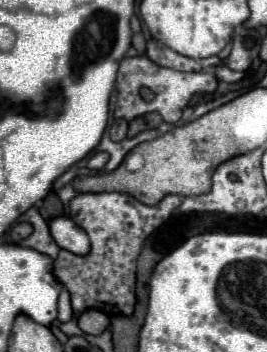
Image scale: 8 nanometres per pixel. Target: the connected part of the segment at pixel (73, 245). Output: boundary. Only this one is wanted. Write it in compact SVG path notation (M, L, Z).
M57 217L49 223L51 235L57 241L61 249L67 249L75 255L87 255L89 253L89 235L81 231L69 217Z

